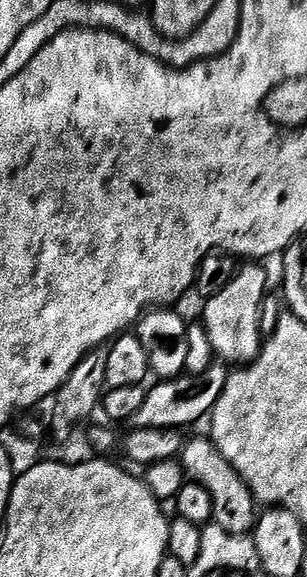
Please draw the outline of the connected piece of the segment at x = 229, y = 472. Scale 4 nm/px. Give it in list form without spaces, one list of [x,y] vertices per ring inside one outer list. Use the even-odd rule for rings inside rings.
[[[205,435],[197,436],[194,440],[186,439],[179,459],[186,477],[194,484],[201,484],[207,490],[207,494],[211,494],[212,523],[236,536],[252,533],[257,523],[259,505],[253,499],[247,482],[235,471],[231,462],[227,462],[227,458],[219,454],[217,447],[211,443],[210,437]]]

